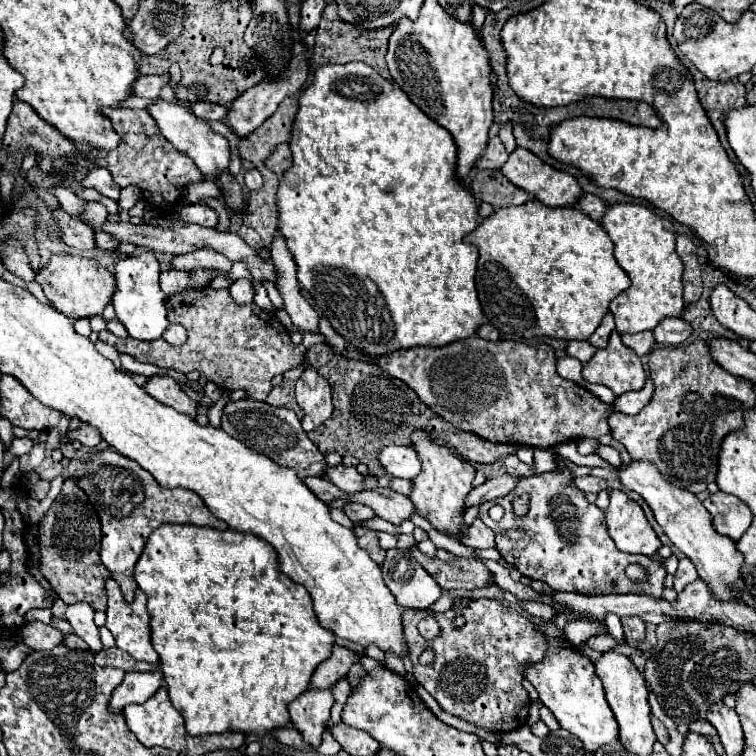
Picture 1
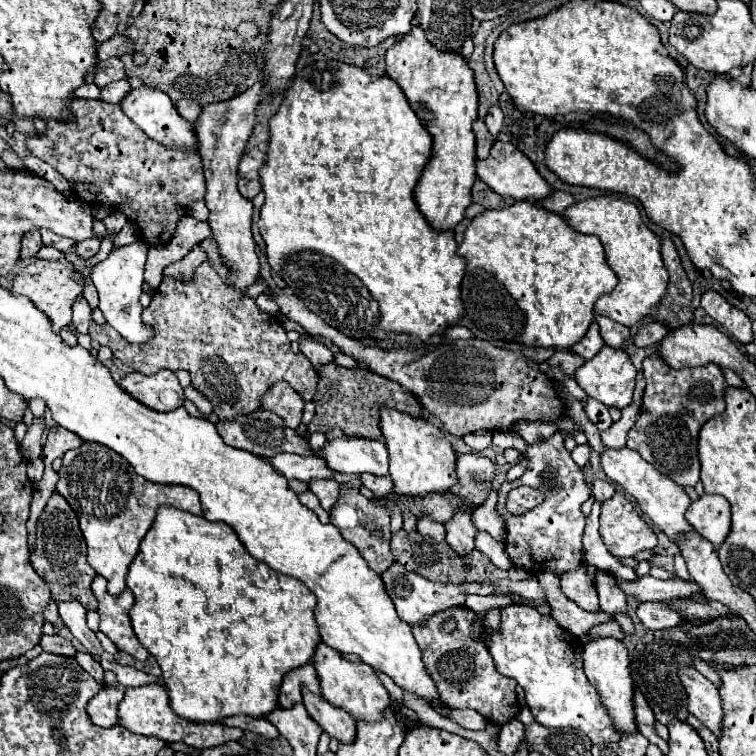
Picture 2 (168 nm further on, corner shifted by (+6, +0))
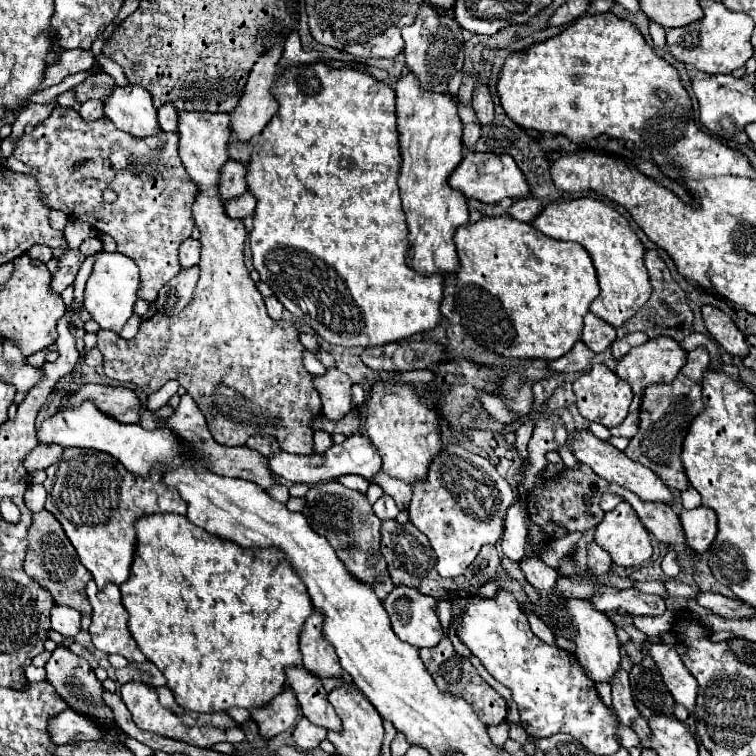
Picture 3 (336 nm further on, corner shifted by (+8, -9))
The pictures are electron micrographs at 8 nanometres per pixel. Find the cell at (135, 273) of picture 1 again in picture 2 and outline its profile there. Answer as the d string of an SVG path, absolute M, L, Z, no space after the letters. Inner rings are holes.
M133 242L121 248L113 248L113 252L91 270L91 282L99 292L99 310L103 312L105 320L131 344L147 344L149 340L153 340L153 328L143 322L143 306L139 302L139 296L143 292L141 286L145 260L147 246L141 242Z

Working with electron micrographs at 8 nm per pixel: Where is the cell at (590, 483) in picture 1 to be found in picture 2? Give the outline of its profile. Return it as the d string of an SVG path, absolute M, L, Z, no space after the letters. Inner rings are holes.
M593 480L593 484L591 484L591 494L593 494L595 500L605 502L605 500L609 500L609 498L615 494L615 488L613 488L613 484L607 482L607 480Z

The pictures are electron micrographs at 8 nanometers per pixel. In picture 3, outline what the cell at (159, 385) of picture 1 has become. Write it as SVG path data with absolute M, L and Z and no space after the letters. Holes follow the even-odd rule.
M81 385L67 397L61 409L75 409L75 405L81 405L83 401L93 401L97 409L103 409L103 413L109 413L109 417L115 417L115 421L119 423L139 421L141 403L133 389L107 387L107 385Z

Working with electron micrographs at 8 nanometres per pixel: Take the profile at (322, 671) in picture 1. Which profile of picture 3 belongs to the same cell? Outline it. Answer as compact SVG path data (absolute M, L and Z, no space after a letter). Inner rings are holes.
M283 691L269 701L263 709L249 709L251 719L257 723L263 739L273 739L279 733L287 731L299 715L297 699L293 691Z

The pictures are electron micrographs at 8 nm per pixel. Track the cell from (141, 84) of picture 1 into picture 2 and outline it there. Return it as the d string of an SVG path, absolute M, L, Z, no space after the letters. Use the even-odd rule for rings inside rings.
M121 78L121 80L111 82L105 88L101 88L101 100L103 102L111 102L111 104L119 104L125 98L125 94L129 94L129 92L131 92L129 80Z

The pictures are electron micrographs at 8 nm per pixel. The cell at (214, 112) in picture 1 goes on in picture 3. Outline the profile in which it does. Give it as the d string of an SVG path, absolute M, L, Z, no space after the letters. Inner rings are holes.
M163 105L157 109L157 121L163 131L175 131L177 129L177 111L173 105Z

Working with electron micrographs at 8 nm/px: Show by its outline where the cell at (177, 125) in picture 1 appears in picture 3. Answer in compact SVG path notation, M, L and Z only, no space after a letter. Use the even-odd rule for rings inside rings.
M115 85L113 93L103 99L103 115L113 121L117 129L135 137L147 137L159 131L151 95L139 85Z

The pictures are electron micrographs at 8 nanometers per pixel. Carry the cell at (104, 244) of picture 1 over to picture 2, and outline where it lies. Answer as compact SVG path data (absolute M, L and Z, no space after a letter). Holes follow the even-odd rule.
M91 238L91 240L83 240L83 242L77 242L77 254L83 256L83 258L91 258L97 254L99 250L99 238Z

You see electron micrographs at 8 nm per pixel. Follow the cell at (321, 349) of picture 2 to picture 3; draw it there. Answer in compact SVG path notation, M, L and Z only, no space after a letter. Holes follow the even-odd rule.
M329 369L325 375L315 377L315 389L323 401L323 415L331 421L343 419L351 407L351 379L339 369Z

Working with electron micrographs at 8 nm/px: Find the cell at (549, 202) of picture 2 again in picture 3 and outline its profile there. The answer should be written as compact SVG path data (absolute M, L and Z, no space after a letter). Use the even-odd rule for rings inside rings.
M529 195L529 197L515 199L513 205L507 209L507 213L509 213L509 217L513 217L513 219L517 219L517 221L529 223L529 221L533 221L533 219L541 213L543 205L545 205L545 201L541 201L541 199Z

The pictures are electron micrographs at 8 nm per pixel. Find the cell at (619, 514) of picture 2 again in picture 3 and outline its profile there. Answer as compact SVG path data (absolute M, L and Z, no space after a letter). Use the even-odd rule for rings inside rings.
M621 501L613 511L605 513L595 527L595 541L599 541L613 563L621 567L637 567L653 555L649 531L627 501Z

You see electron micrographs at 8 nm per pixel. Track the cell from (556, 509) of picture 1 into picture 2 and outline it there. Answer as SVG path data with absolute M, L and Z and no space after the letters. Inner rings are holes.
M555 432L545 442L531 444L527 450L527 456L529 456L527 472L519 480L503 482L499 490L497 512L505 518L505 542L503 542L505 550L517 568L523 568L533 574L553 572L561 576L565 572L579 570L581 566L585 566L583 530L587 520L581 506L585 500L591 498L585 476L581 468L573 462L571 454L565 450L563 438L559 432ZM521 484L541 488L541 492L545 492L545 500L537 508L521 516L513 516L505 510L505 496L509 488L515 488Z

